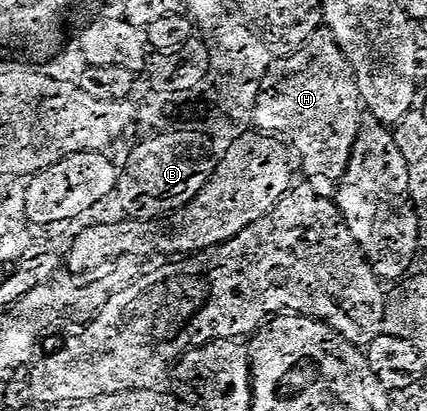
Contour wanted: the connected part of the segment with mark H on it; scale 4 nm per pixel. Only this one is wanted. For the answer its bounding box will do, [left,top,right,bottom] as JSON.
[259,21,356,171]

